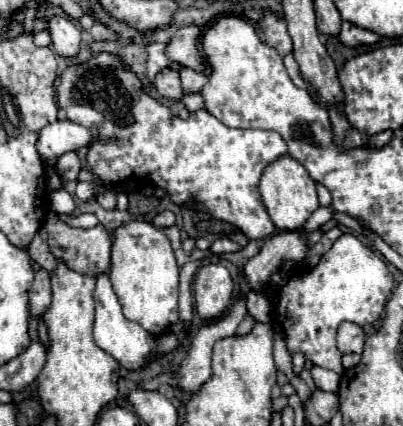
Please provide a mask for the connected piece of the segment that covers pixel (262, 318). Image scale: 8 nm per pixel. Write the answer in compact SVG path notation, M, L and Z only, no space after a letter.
M250 290L246 296L246 304L248 304L248 314L256 320L256 322L270 322L272 320L272 310L270 310L270 302L258 294L256 290Z

